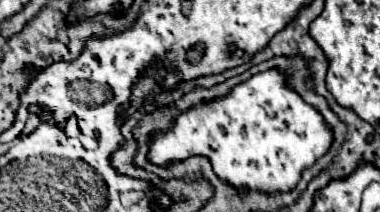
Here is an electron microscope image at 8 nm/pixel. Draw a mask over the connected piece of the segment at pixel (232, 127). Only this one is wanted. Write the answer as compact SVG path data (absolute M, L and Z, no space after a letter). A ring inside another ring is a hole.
M271 69L259 75L253 75L249 81L237 85L233 93L225 99L217 99L207 105L199 105L185 115L181 115L175 127L169 133L155 133L153 145L149 151L149 161L157 165L167 165L169 161L187 159L193 153L205 155L211 159L215 173L233 183L235 187L261 189L261 191L289 191L297 185L301 171L311 167L321 155L327 153L333 141L331 129L323 123L323 117L317 109L303 103L297 93L285 85L285 77Z

